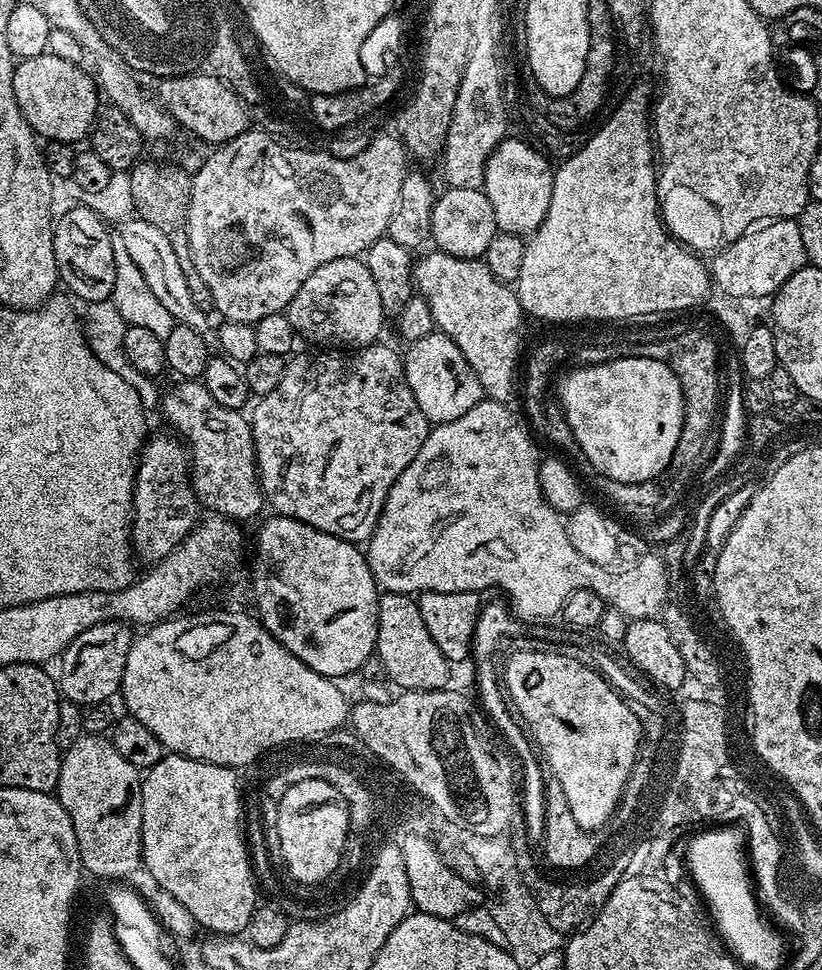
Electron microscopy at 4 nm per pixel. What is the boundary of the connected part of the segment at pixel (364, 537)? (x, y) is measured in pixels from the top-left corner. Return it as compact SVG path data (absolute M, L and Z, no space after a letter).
M384 343L370 344L367 348L352 350L347 354L341 354L336 350L312 350L316 352L308 352L305 356L289 355L284 366L282 382L278 382L278 387L270 390L270 394L259 397L255 401L256 409L250 412L250 423L256 451L256 474L260 489L264 492L267 507L269 509L272 507L271 511L275 515L289 516L298 522L306 522L326 534L334 534L343 540L367 542L372 537L378 518L384 509L386 498L390 494L390 486L394 486L394 482L398 482L398 474L402 474L402 470L406 470L410 462L414 462L414 454L422 450L422 442L426 442L430 431L428 420L422 414L406 382L401 353L399 351L396 353L390 345Z

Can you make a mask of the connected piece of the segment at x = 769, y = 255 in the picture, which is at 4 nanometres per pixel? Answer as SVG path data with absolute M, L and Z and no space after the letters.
M795 219L769 220L744 232L710 260L712 283L723 295L734 298L771 298L795 272L806 266L802 234Z

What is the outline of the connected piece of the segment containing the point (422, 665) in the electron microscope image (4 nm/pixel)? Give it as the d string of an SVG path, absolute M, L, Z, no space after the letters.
M384 592L376 615L375 655L380 656L387 679L397 689L409 692L438 692L446 689L448 660L438 650L434 638L418 614L418 606L411 595L402 592Z

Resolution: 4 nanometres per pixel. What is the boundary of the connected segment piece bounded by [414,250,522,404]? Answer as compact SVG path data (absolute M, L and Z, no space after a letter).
M439 250L431 251L425 251L423 253L425 256L415 261L415 291L425 296L430 302L430 314L434 314L437 329L445 332L454 342L454 346L462 350L474 374L478 374L478 382L482 386L485 397L489 400L496 400L499 404L508 404L511 396L515 392L517 395L518 392L516 363L520 364L522 360L522 354L520 358L520 316L522 317L520 299L505 281L494 278L494 274L490 274L483 259L454 258Z

